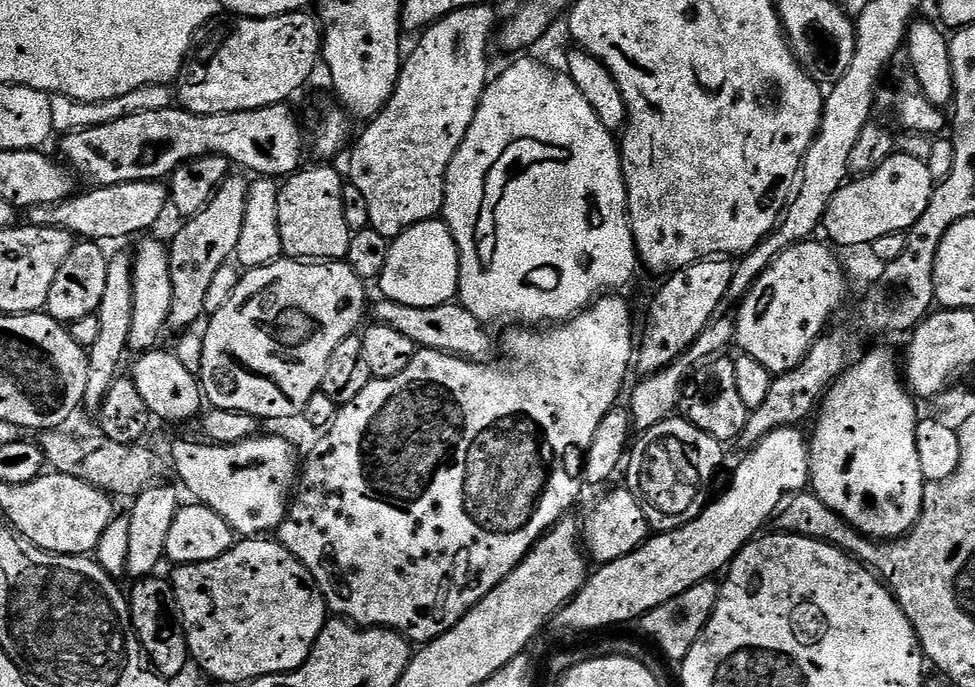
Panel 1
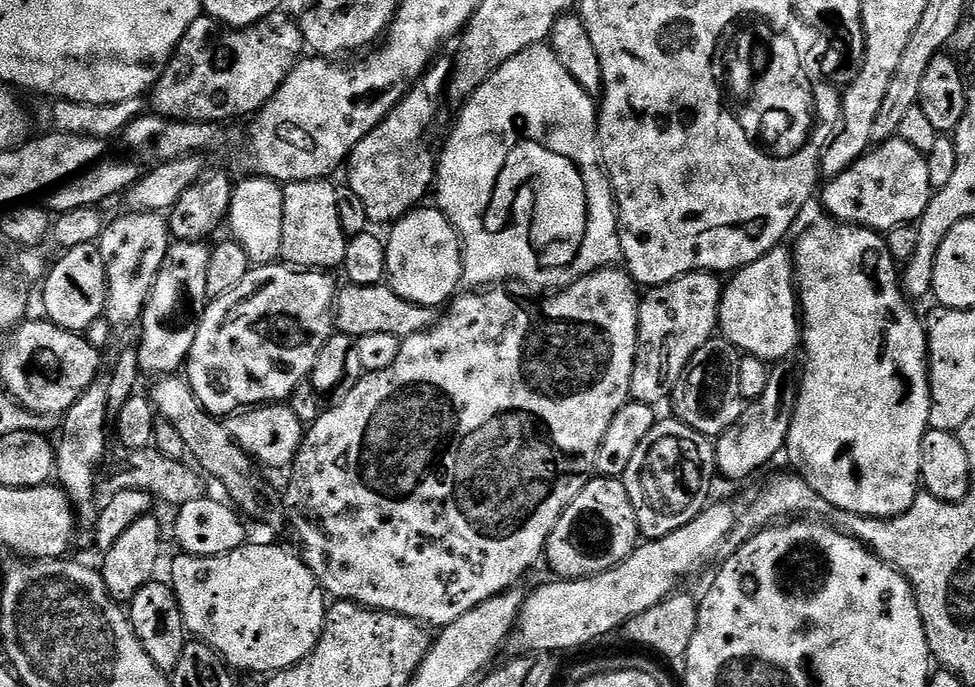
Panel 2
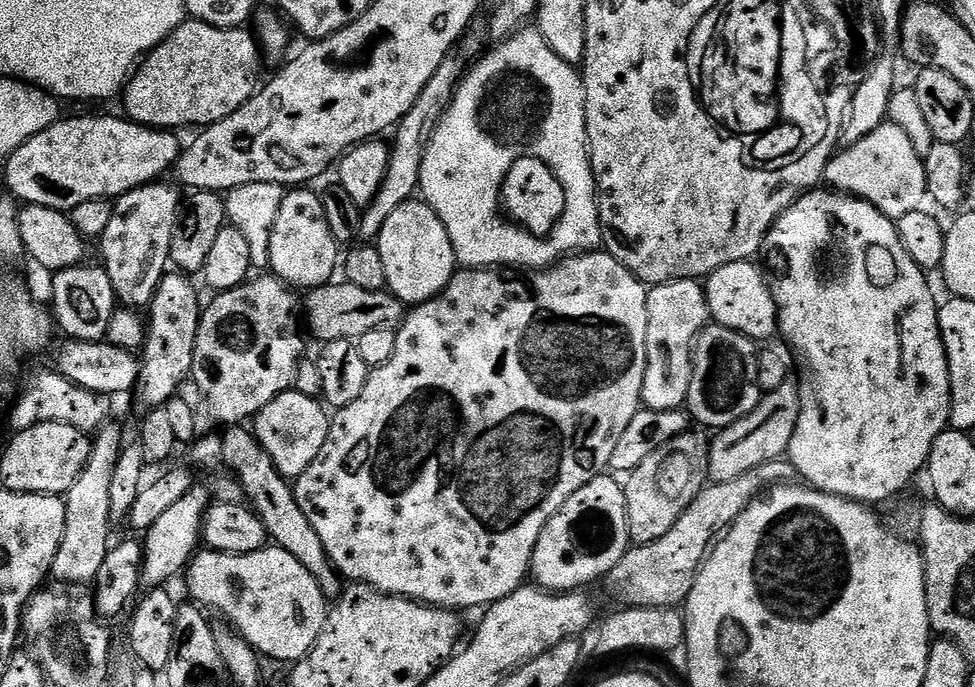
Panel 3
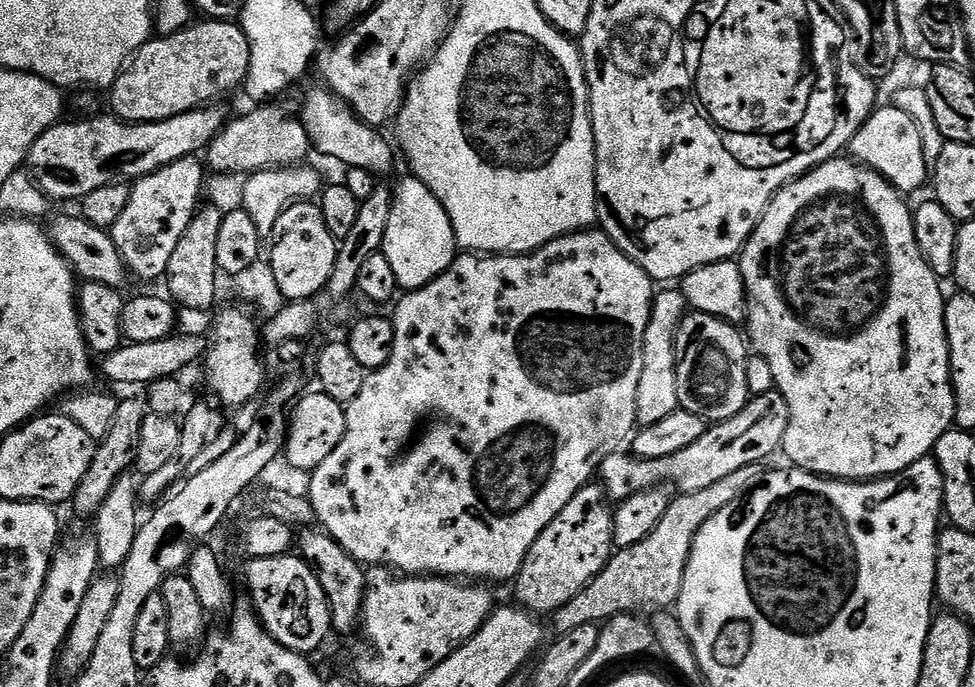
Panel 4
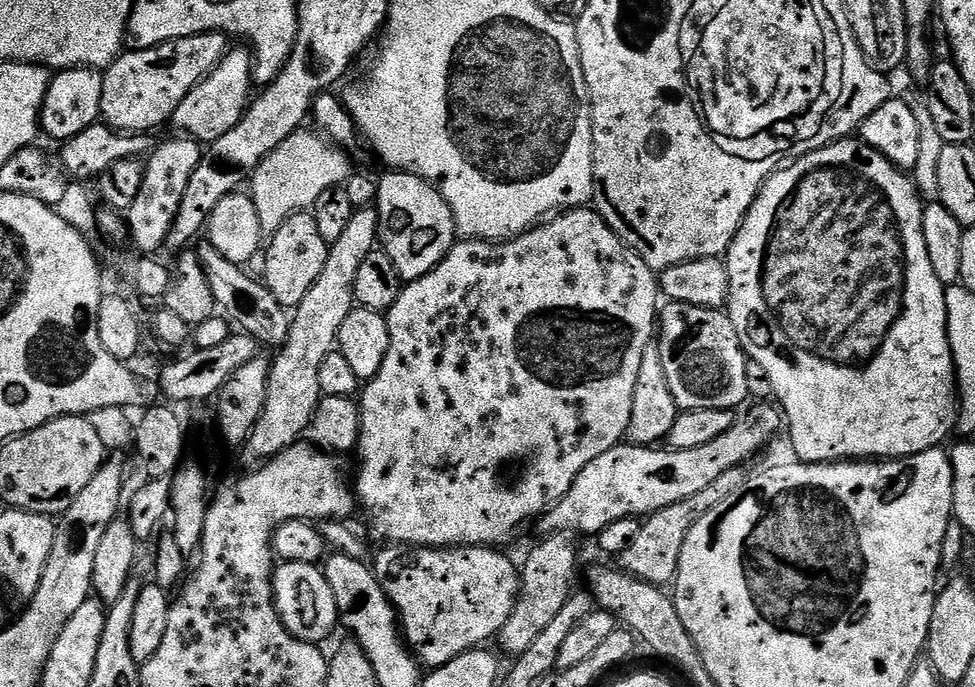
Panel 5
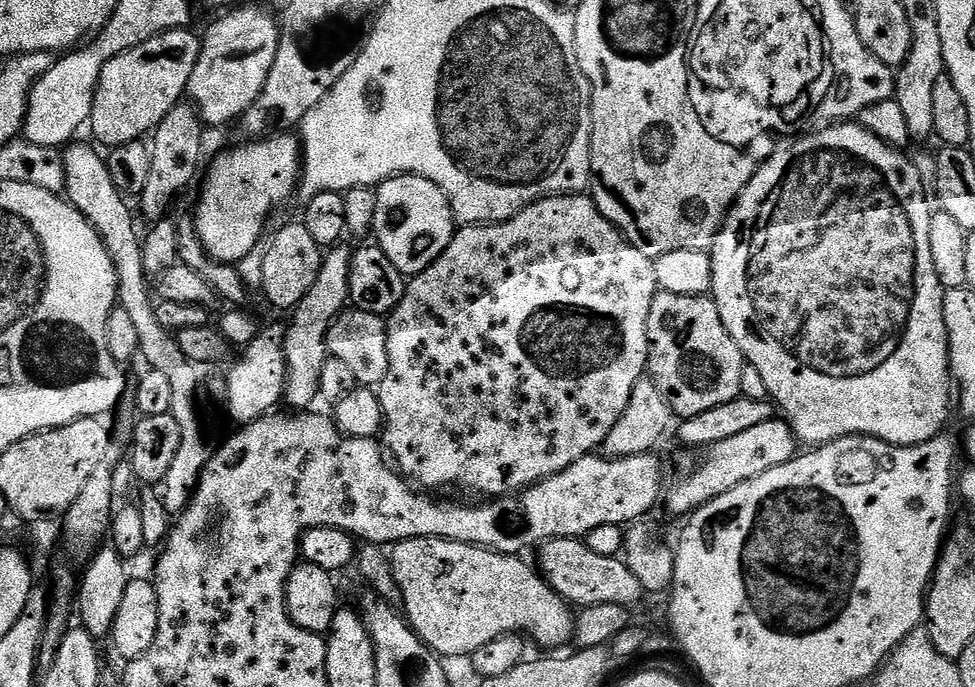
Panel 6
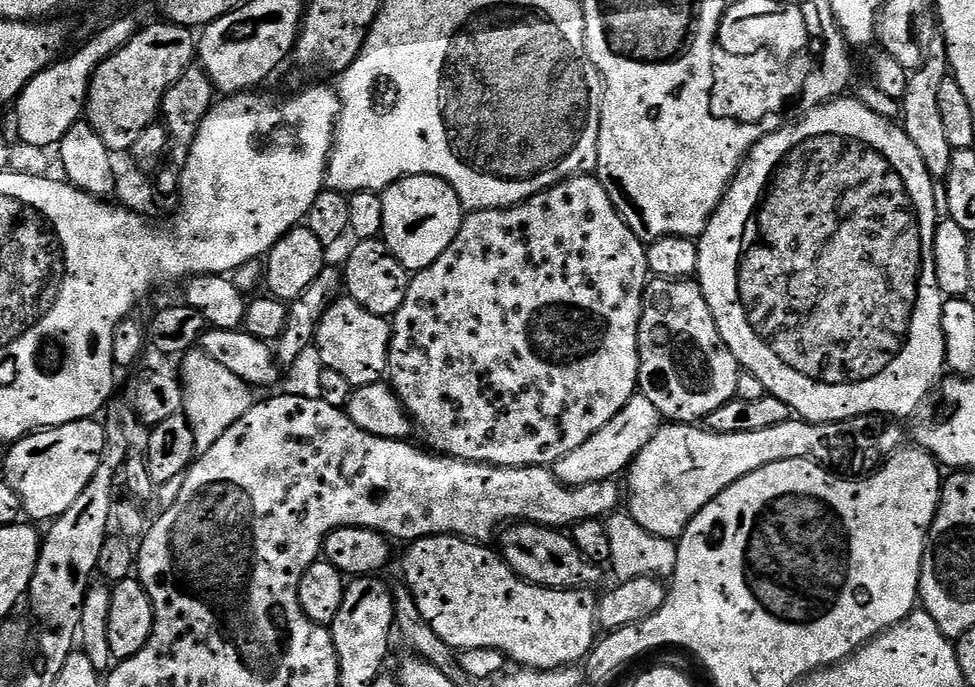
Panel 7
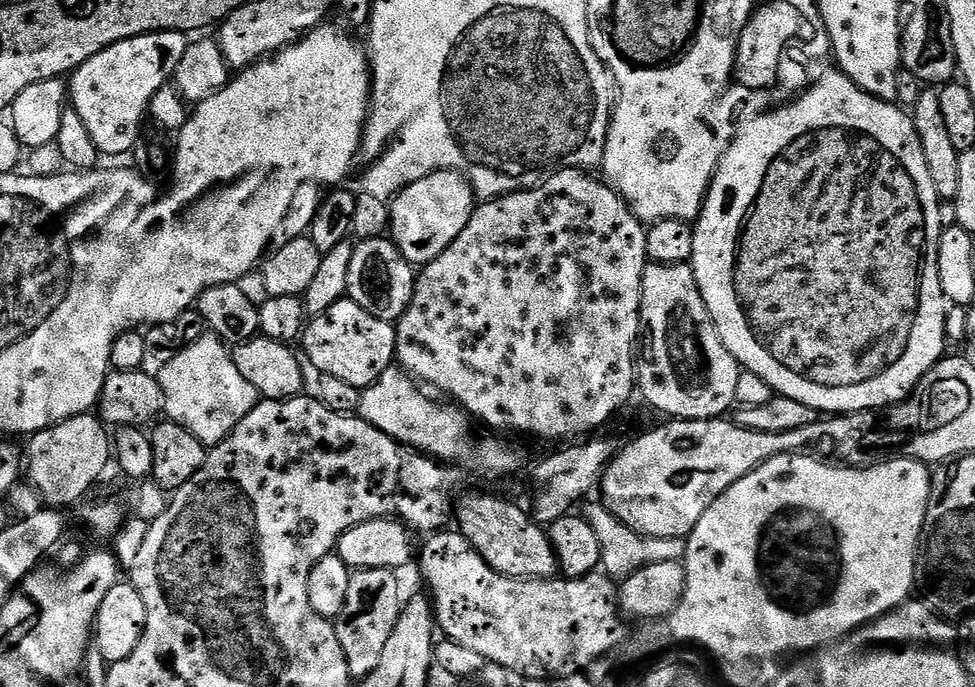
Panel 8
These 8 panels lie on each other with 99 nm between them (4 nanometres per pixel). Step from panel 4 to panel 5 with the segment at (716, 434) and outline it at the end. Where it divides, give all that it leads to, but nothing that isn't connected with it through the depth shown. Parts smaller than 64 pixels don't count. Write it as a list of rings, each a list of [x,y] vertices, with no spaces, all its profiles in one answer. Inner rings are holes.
[[[756,402],[752,409],[736,420],[724,434],[718,434],[706,446],[694,450],[669,450],[664,446],[641,446],[631,442],[615,444],[606,454],[598,454],[576,478],[568,493],[543,513],[539,521],[544,534],[585,532],[595,537],[610,522],[647,518],[674,502],[698,494],[726,470],[741,467],[776,431],[782,428],[782,412],[775,403]]]

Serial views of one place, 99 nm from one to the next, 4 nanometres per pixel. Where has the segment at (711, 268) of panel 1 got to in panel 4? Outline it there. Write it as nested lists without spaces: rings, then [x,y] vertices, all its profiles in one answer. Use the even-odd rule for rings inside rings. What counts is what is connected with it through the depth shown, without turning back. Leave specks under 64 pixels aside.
[[[679,290],[673,292],[657,291],[652,297],[650,322],[644,335],[642,350],[642,374],[638,378],[636,395],[636,423],[643,426],[662,422],[680,408],[678,402],[678,384],[676,382],[676,331],[686,315],[684,294]]]

